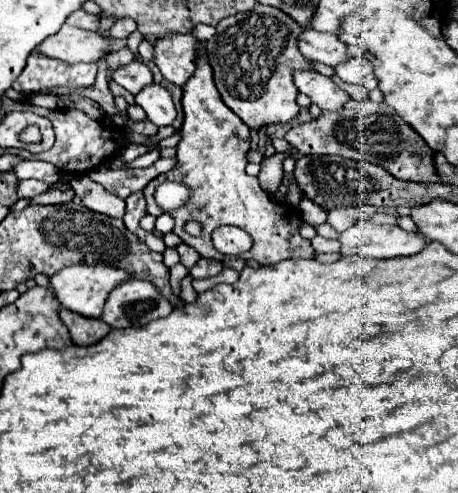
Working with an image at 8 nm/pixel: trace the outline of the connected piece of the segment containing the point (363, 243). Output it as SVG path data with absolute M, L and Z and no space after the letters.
M361 221L341 233L341 255L363 255L371 259L409 257L421 253L429 241L419 233L407 233L393 225Z

